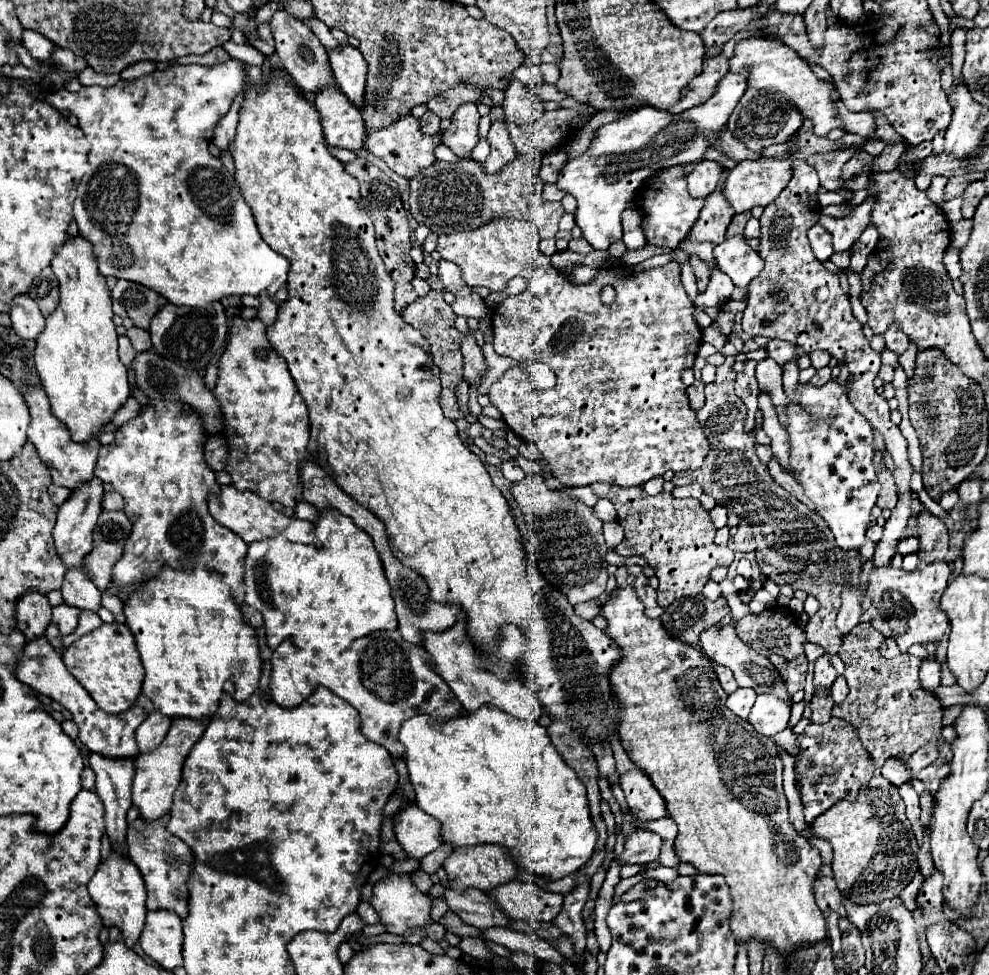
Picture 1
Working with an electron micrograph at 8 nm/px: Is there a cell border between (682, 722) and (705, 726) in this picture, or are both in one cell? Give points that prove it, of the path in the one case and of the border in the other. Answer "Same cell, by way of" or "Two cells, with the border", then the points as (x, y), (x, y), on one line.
Same cell, by way of (687, 733)

